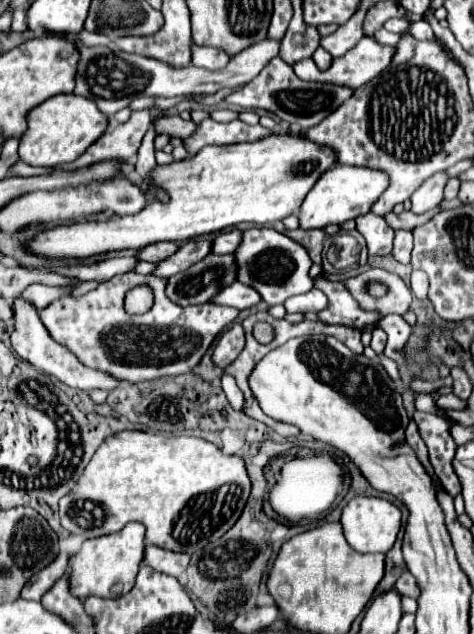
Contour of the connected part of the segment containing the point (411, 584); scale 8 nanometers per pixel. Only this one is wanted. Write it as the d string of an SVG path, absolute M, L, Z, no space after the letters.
M407 570L399 576L395 588L397 588L397 592L403 594L403 596L411 596L411 598L417 598L417 596L419 596L419 586L417 586L413 574L407 572Z

